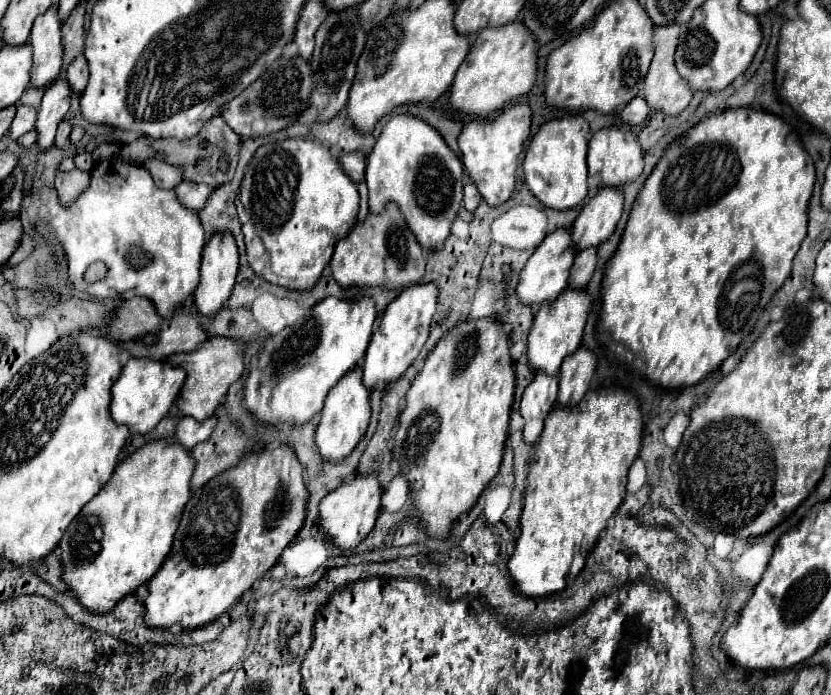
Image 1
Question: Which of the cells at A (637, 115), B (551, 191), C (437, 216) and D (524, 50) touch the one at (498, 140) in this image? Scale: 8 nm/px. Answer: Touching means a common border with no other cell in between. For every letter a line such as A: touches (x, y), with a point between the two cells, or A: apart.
A: apart
B: touches (521, 160)
C: touches (462, 163)
D: touches (496, 113)

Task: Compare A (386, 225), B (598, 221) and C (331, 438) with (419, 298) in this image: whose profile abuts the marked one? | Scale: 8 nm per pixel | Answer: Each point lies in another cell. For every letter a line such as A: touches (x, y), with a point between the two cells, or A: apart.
A: touches (408, 286)
B: apart
C: touches (363, 380)

